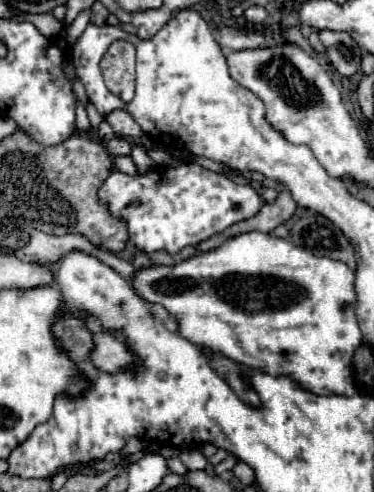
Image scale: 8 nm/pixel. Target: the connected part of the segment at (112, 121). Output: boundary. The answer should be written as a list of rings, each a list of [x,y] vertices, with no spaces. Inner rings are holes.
[[[115,109],[115,111],[111,111],[105,119],[107,119],[107,123],[113,127],[115,135],[119,135],[119,137],[135,135],[135,137],[141,137],[141,141],[143,141],[143,145],[145,145],[147,149],[153,147],[153,141],[141,131],[141,127],[135,123],[135,119],[133,119],[125,109]]]

